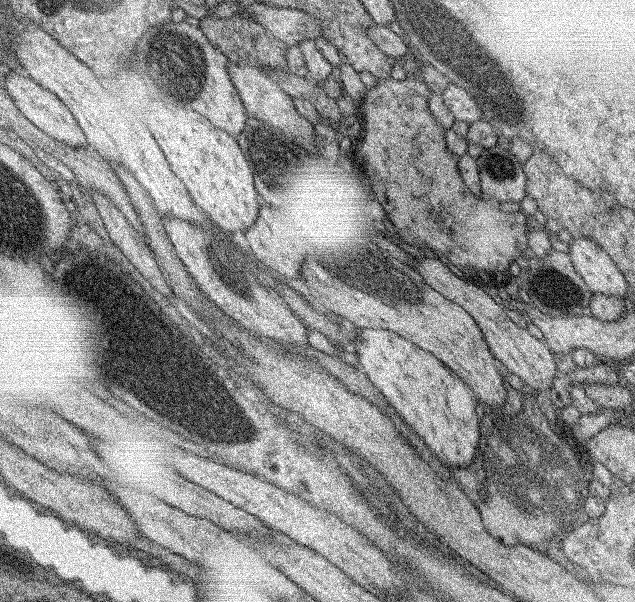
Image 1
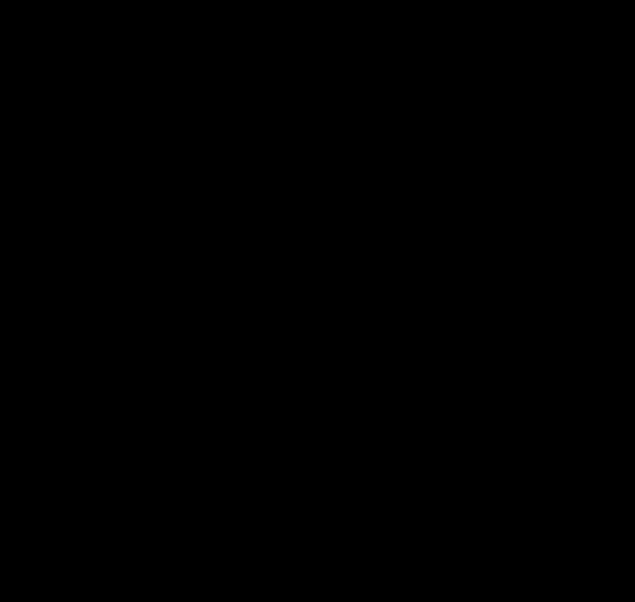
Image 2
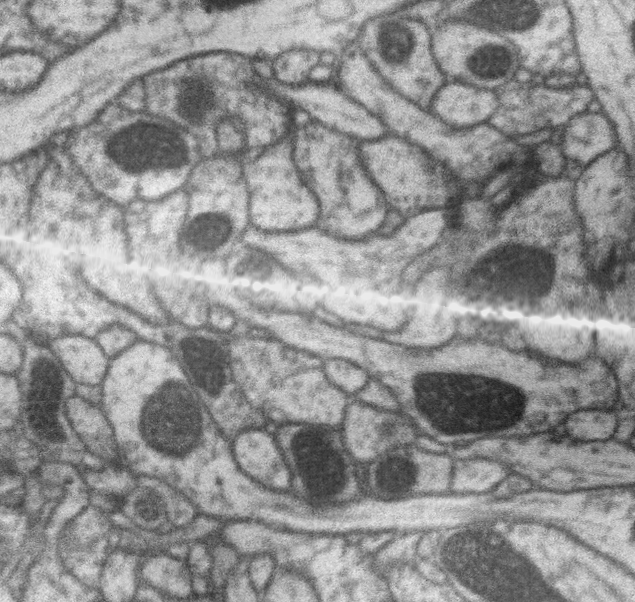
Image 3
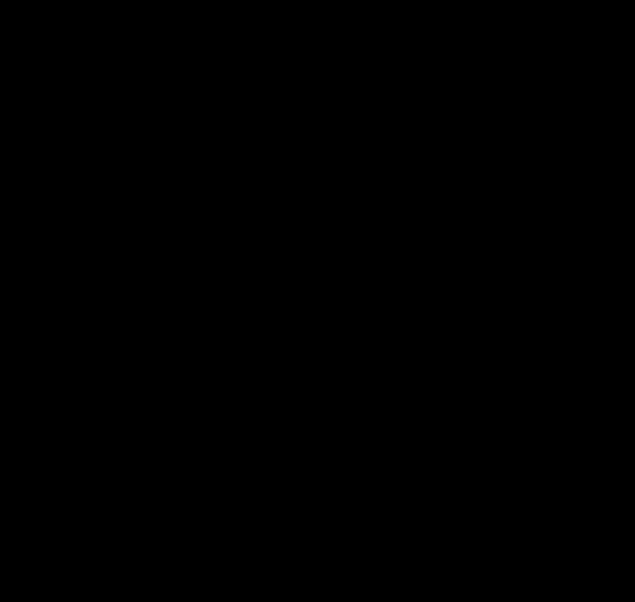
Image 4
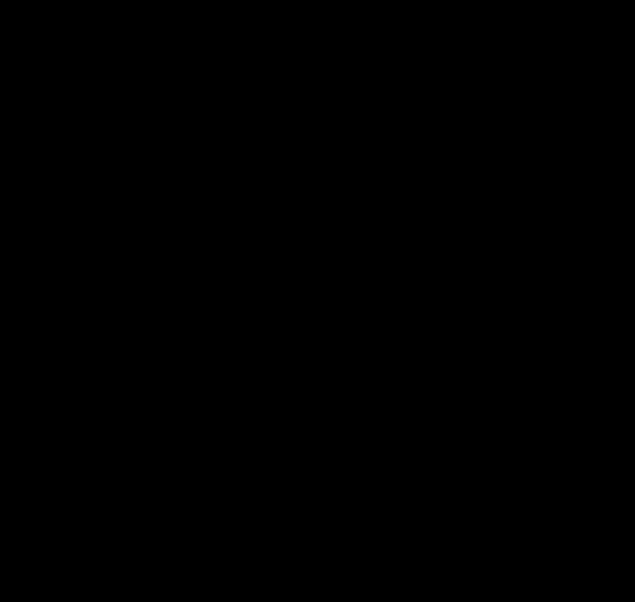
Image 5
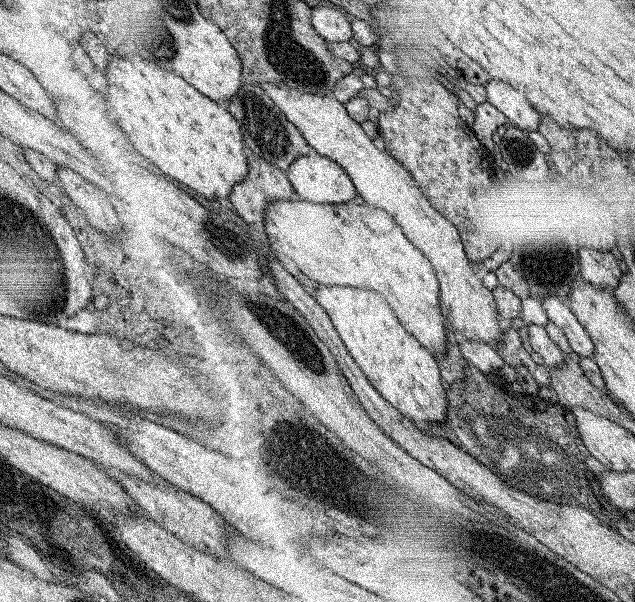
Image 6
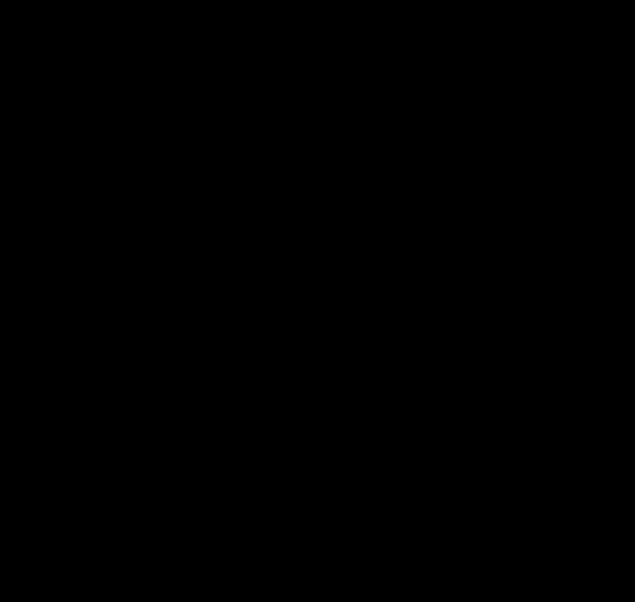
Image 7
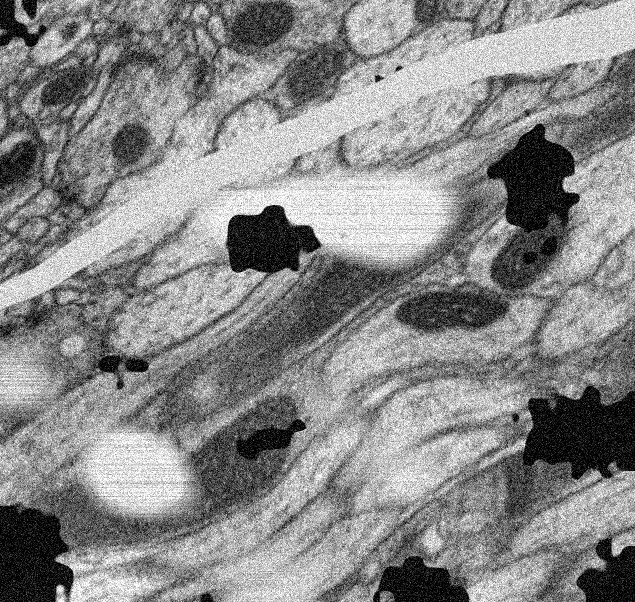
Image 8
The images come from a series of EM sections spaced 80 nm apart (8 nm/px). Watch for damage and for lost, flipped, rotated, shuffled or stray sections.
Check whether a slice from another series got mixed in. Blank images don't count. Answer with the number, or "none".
3

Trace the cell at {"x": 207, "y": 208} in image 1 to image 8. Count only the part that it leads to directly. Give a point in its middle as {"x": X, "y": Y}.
{"x": 429, "y": 104}

